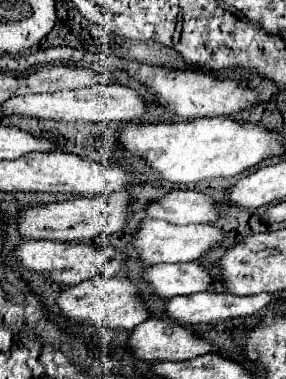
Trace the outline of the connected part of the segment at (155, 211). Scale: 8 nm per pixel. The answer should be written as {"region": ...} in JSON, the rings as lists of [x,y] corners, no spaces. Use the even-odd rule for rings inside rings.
{"region":[[[171,191],[161,201],[147,207],[151,219],[165,219],[175,225],[215,223],[219,219],[217,201],[197,191]]]}

